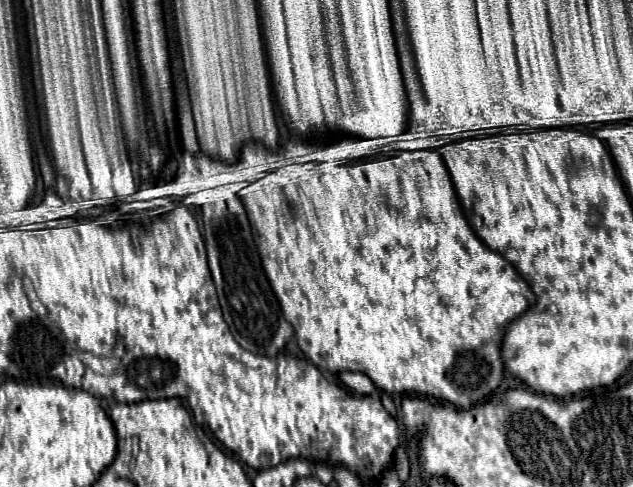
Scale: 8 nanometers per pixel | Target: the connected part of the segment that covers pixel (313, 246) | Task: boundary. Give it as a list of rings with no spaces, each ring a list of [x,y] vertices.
[[[402,151],[400,157],[384,157],[384,159],[374,159],[374,161],[362,161],[362,163],[344,163],[344,165],[338,165],[338,163],[304,163],[304,165],[288,165],[288,167],[282,167],[278,171],[274,171],[270,177],[264,177],[262,183],[258,181],[256,187],[254,185],[248,185],[244,189],[240,189],[240,199],[244,201],[244,207],[248,211],[248,219],[252,223],[252,231],[254,231],[254,239],[256,239],[256,245],[258,245],[258,251],[260,251],[260,257],[262,257],[262,265],[264,265],[264,271],[270,279],[270,285],[280,301],[280,307],[282,307],[282,313],[286,317],[286,321],[292,323],[294,331],[296,331],[296,339],[298,339],[298,345],[300,349],[304,351],[304,355],[318,367],[318,369],[324,369],[324,371],[330,371],[330,373],[340,373],[340,371],[358,371],[358,373],[364,373],[368,375],[376,387],[380,387],[382,391],[388,391],[388,393],[414,393],[414,395],[424,395],[424,397],[434,397],[434,399],[440,399],[440,401],[448,401],[460,409],[470,409],[472,405],[480,403],[480,401],[486,401],[490,395],[494,395],[500,387],[502,387],[502,381],[504,381],[504,375],[506,375],[506,369],[504,369],[504,361],[502,361],[502,339],[504,339],[504,331],[506,327],[516,319],[520,317],[524,311],[528,311],[534,303],[536,303],[536,295],[532,293],[532,289],[528,287],[528,283],[520,277],[520,273],[504,259],[500,257],[498,253],[490,251],[478,237],[476,233],[470,229],[468,221],[464,219],[462,215],[462,207],[458,203],[458,197],[452,189],[452,179],[448,177],[448,169],[442,161],[442,157],[438,155],[438,151]]]

